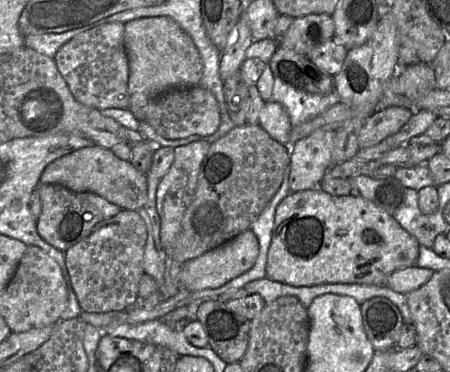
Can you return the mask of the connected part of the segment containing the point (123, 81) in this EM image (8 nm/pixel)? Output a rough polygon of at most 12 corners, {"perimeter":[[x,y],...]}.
{"perimeter":[[122,23],[78,34],[53,58],[73,97],[129,109]]}

